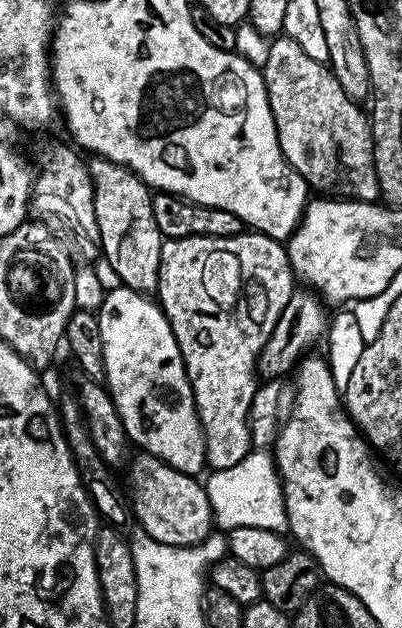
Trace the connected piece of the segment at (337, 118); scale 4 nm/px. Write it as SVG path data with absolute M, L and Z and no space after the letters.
M281 34L279 37L273 38L269 42L269 57L262 68L264 84L266 85L266 93L270 101L270 109L272 116L276 122L276 132L278 133L278 145L282 149L282 153L286 157L286 161L292 166L296 172L303 177L304 182L309 188L316 193L327 193L332 197L343 197L346 199L359 199L361 203L370 203L380 199L380 186L378 185L378 177L374 173L374 145L372 144L372 124L369 116L366 114L365 108L359 102L351 99L345 89L342 89L338 83L338 78L332 72L332 68L318 61L314 61L314 57L310 57L299 47L298 41L294 41L289 35Z

